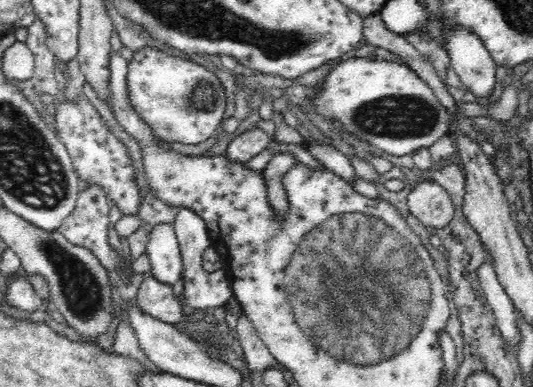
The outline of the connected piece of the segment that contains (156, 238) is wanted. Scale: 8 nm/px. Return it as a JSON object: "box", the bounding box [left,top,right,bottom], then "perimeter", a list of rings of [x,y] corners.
{"box":[146,225,183,285],"perimeter":[[[155,225],[150,231],[146,255],[150,259],[149,273],[163,283],[173,285],[182,277],[183,258],[174,225]]]}

